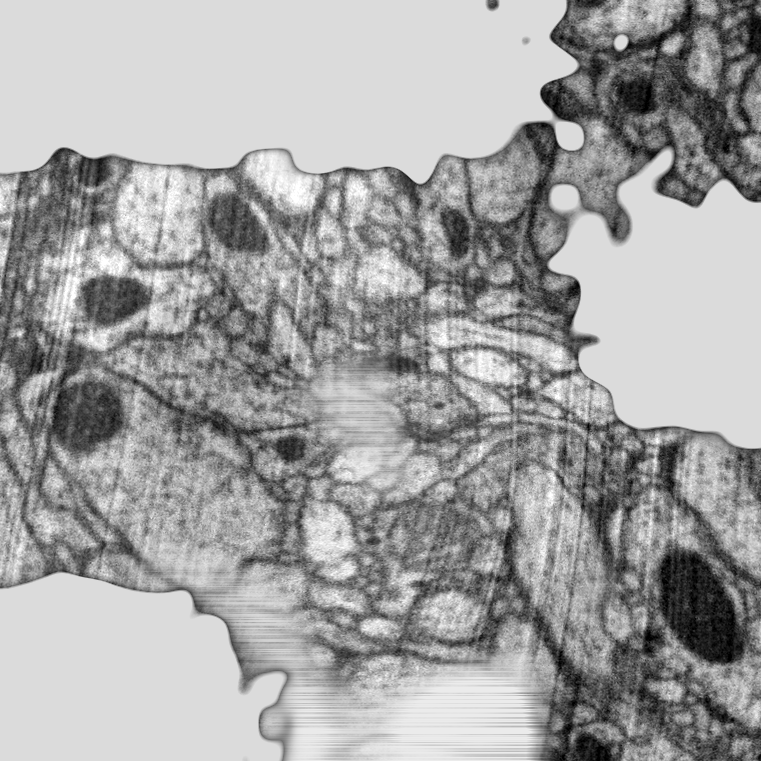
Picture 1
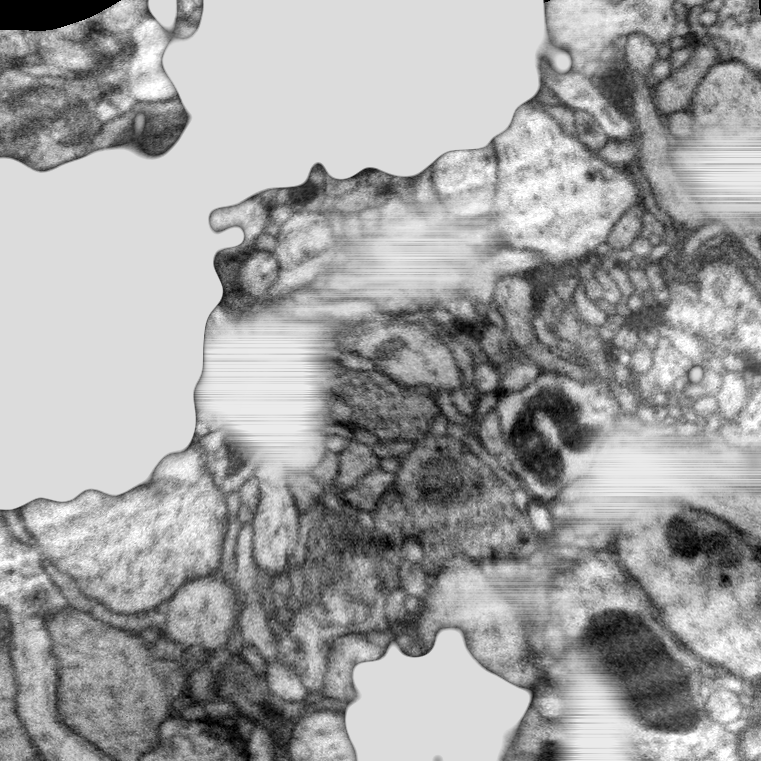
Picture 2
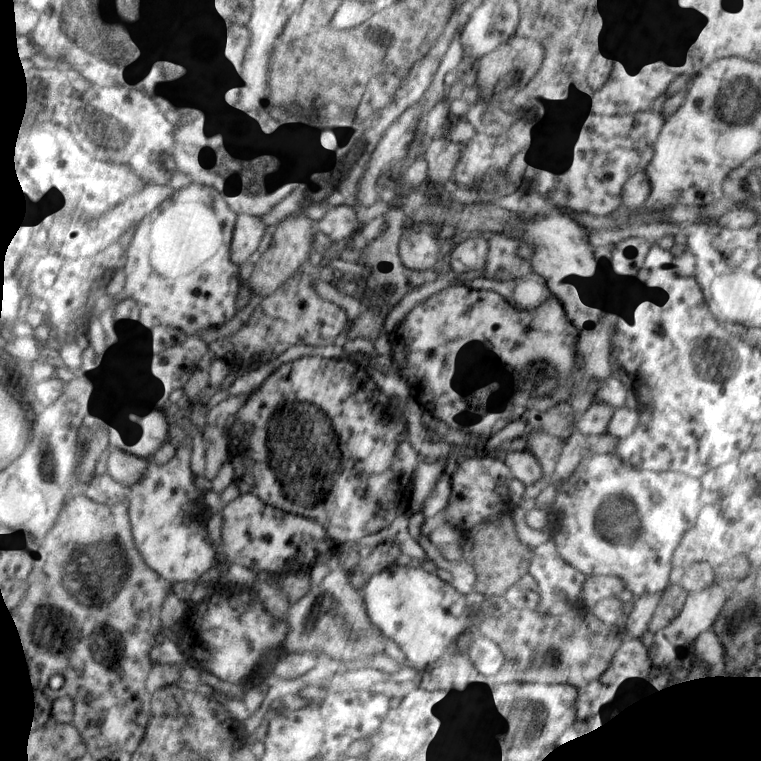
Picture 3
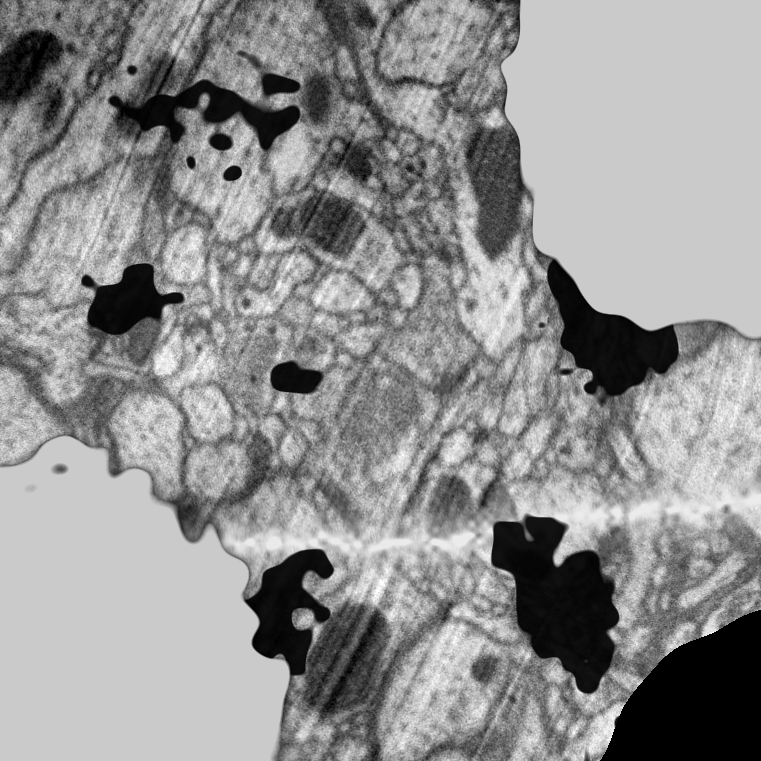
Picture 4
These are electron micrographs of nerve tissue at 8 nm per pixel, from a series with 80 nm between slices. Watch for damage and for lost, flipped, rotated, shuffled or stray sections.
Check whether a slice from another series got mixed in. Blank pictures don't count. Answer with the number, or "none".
3

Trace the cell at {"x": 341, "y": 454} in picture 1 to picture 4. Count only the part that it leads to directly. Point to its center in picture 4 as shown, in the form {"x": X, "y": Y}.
{"x": 336, "y": 292}

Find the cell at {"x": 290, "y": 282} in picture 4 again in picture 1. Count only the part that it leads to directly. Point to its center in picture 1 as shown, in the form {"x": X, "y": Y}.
{"x": 328, "y": 544}

